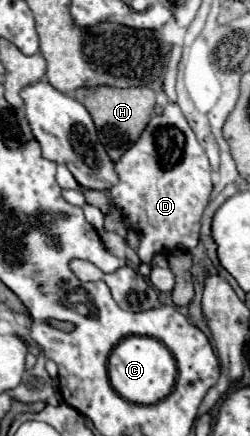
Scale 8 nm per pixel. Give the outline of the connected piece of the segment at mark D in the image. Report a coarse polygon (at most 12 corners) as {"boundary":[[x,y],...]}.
{"boundary":[[177,104],[115,162],[139,274],[197,246],[211,164]]}

